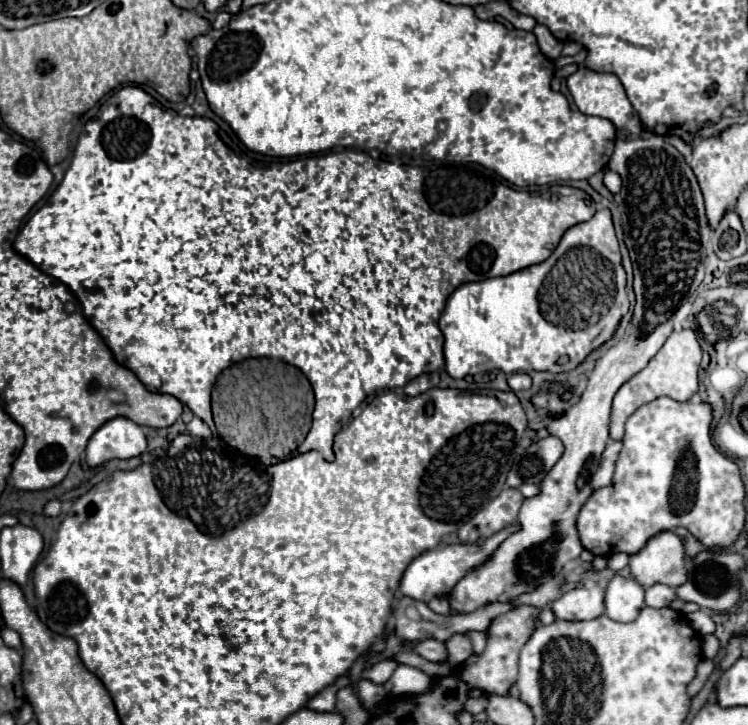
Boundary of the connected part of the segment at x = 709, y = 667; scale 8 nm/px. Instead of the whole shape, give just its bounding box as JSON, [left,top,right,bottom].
[687,659,715,697]

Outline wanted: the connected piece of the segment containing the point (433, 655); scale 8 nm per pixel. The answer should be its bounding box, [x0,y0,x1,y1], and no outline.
[413,639,447,663]

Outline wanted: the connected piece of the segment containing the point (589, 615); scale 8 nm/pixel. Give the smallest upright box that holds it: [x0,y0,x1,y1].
[553,587,605,621]

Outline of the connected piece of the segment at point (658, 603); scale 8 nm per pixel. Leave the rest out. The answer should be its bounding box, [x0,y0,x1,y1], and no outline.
[645,585,675,609]

